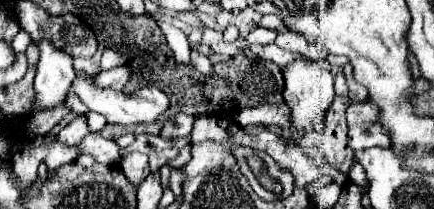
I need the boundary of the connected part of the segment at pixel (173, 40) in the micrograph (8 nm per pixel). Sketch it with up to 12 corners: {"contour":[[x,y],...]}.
{"contour":[[162,21],[159,27],[180,63],[190,63],[190,47],[186,35]]}

